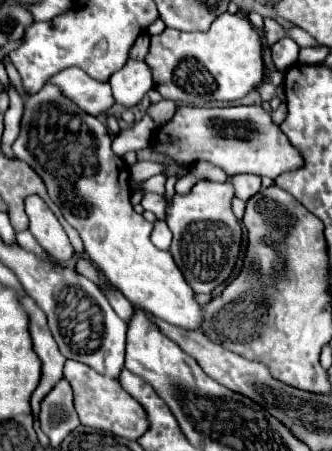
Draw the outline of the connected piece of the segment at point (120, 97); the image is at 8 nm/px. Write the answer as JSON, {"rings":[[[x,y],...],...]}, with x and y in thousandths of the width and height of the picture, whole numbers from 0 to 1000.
{"rings":[[[389,133],[358,160],[346,160],[328,173],[328,186],[340,200],[346,226],[395,239],[419,231],[425,217],[461,195],[461,173],[437,137]]]}

